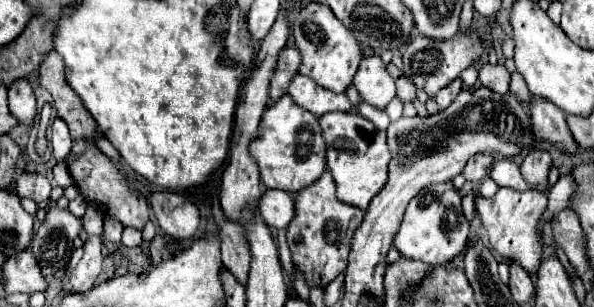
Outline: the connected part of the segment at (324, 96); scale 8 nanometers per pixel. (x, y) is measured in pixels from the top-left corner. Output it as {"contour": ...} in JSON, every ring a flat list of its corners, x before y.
{"contour":[[296,75,290,81,288,95,300,107,304,107,306,111,310,111,316,117,320,117,328,111,350,111,350,107,352,107,352,103,348,101,346,95,330,93,328,89,314,85,314,81,310,81,310,77,304,77,304,75]]}

